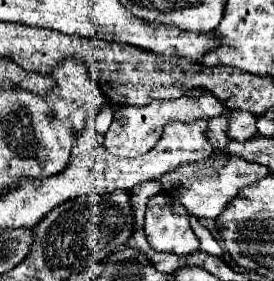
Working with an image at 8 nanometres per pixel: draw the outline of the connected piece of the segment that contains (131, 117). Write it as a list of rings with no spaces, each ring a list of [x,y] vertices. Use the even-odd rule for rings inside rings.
[[[198,93],[197,97],[184,95],[179,99],[171,99],[171,101],[153,101],[145,107],[117,107],[113,123],[111,123],[109,131],[105,133],[105,149],[119,157],[143,155],[149,149],[153,149],[153,145],[161,137],[161,127],[165,125],[165,121],[189,123],[189,121],[195,121],[201,117],[211,119],[211,117],[221,115],[223,109],[225,109],[225,105],[221,105],[221,101],[217,97],[213,97],[211,93]]]

